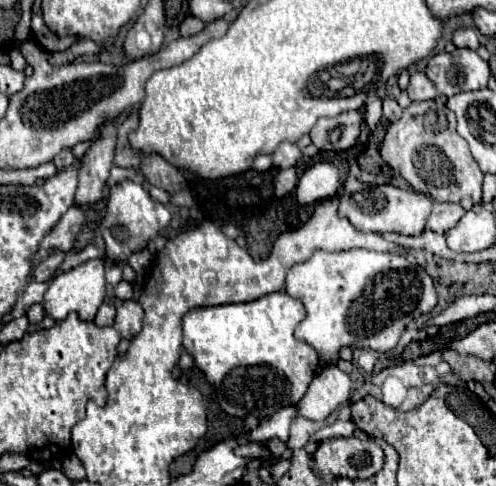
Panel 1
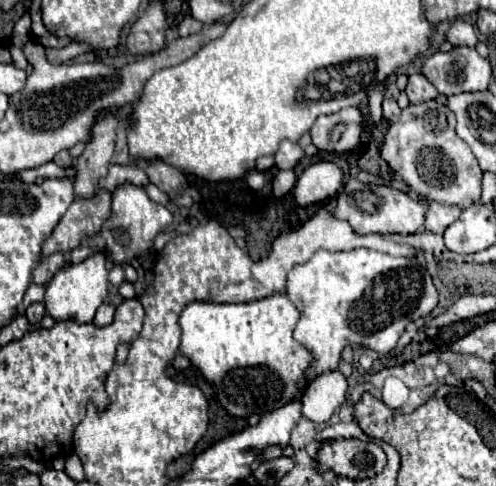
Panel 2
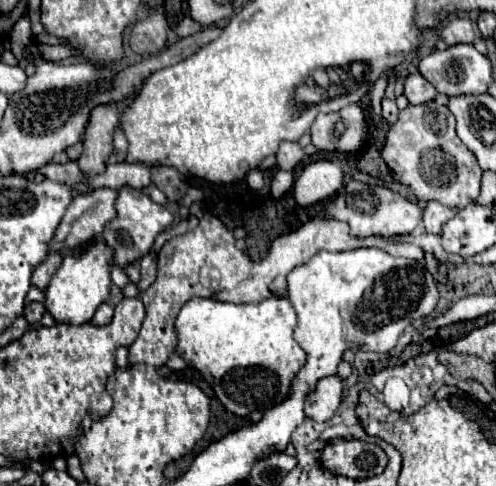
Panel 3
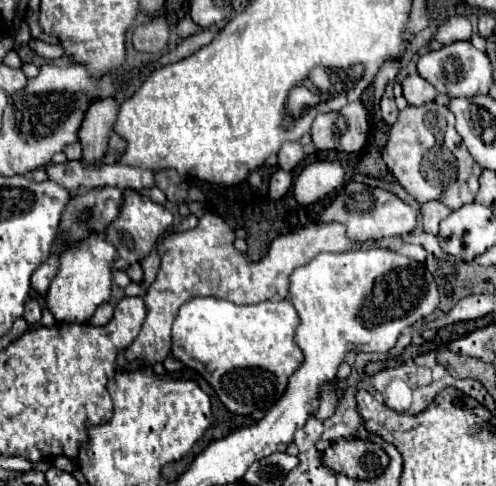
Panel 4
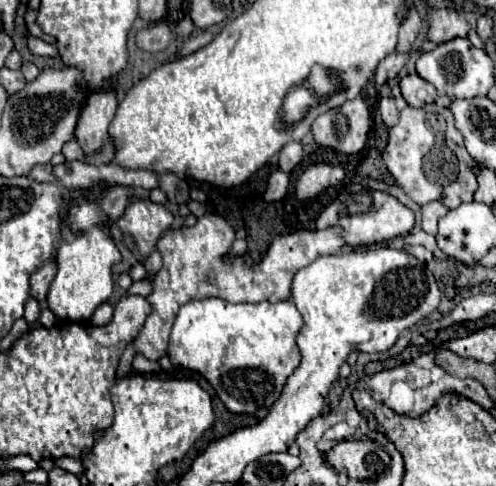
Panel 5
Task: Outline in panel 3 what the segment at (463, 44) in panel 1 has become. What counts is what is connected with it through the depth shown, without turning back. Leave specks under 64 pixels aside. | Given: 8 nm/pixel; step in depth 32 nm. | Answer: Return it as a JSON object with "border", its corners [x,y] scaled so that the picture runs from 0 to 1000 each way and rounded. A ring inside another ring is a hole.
{"border":[[[911,37],[891,62],[887,78],[899,91],[952,91],[956,86],[956,62],[944,37]]]}

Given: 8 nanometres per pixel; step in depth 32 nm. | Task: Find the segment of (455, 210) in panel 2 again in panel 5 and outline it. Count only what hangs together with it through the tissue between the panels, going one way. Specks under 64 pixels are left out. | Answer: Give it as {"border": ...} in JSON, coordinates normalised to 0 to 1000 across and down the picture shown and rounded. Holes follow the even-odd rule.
{"border":[[[863,416],[851,424],[851,473],[863,481],[879,481],[879,461],[883,449],[891,449],[903,436],[903,428],[895,428],[887,416]]]}

